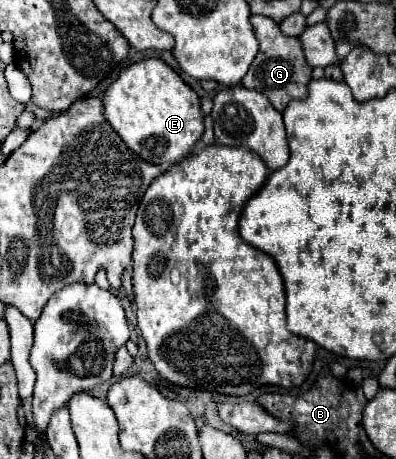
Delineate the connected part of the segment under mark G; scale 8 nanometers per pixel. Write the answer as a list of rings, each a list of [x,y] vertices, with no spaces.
[[[251,16],[251,24],[255,26],[255,34],[259,40],[259,54],[255,56],[249,72],[243,78],[243,86],[263,92],[275,110],[285,110],[291,100],[303,100],[307,96],[307,84],[311,82],[313,68],[307,64],[299,38],[285,36],[281,28],[267,16]]]

